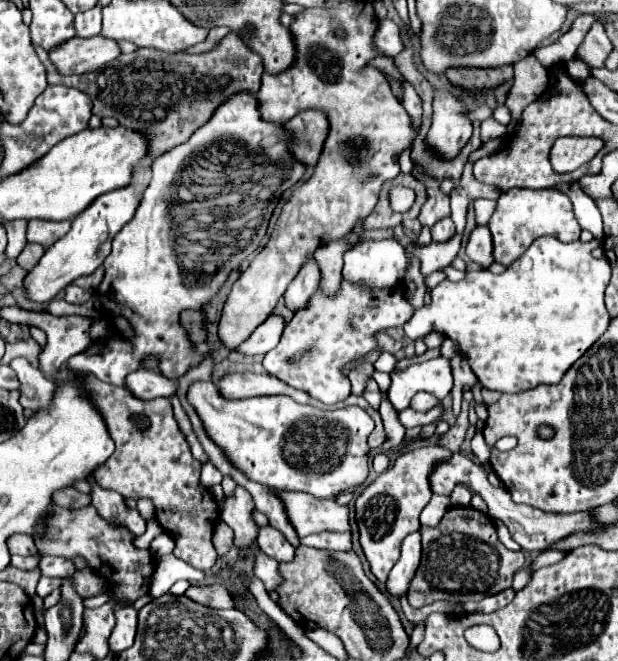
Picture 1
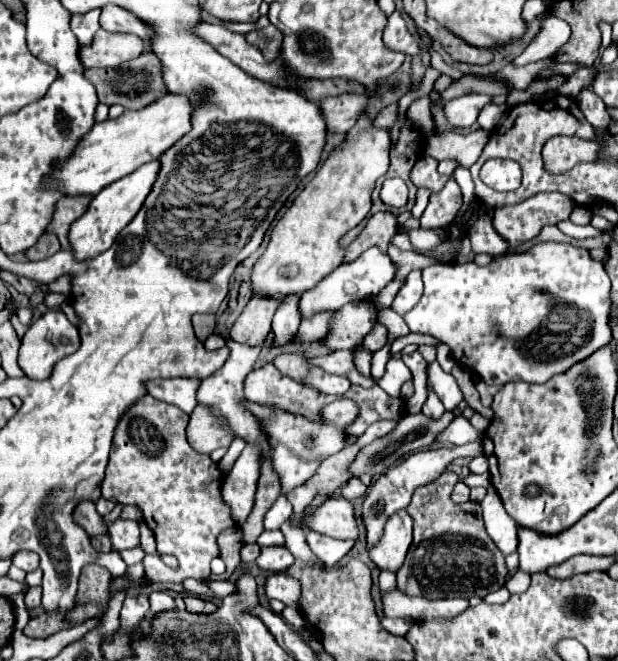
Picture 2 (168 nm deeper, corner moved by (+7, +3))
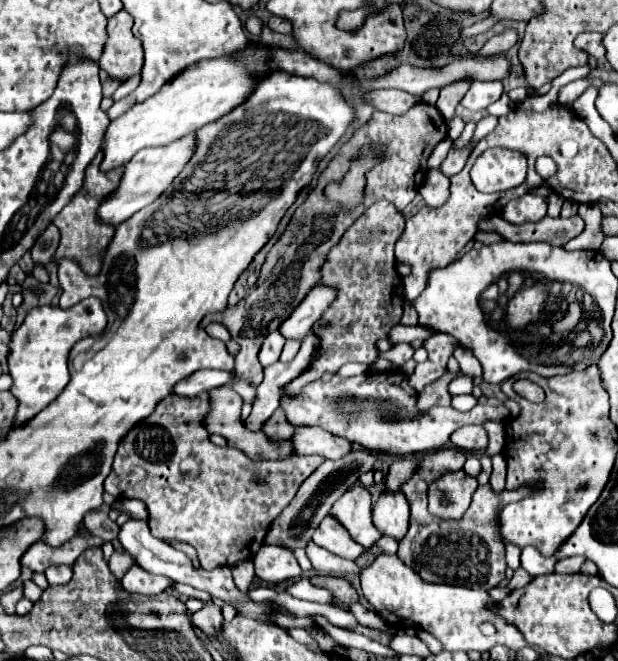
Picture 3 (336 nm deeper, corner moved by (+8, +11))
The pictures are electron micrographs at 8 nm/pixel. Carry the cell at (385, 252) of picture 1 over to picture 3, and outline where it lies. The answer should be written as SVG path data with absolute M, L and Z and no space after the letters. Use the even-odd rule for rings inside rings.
M316 286L296 308L296 312L292 312L292 316L288 320L284 320L284 324L280 326L280 334L286 340L302 340L310 328L314 326L314 322L324 314L326 306L334 300L336 292L332 292L332 288L324 288L324 286Z

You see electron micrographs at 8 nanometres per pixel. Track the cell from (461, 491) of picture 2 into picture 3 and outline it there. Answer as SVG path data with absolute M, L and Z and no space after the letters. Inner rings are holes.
M464 470L444 472L428 488L428 502L430 502L428 510L444 520L460 520L468 510L476 488L478 488L476 476L468 476ZM442 498L448 498L450 504L442 506Z

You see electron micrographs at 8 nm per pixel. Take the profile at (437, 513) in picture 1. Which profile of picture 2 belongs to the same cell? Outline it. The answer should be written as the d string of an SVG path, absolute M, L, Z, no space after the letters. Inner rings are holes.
M407 510L395 512L389 518L385 532L375 548L371 548L369 558L377 564L379 570L397 572L405 560L413 540L413 518Z

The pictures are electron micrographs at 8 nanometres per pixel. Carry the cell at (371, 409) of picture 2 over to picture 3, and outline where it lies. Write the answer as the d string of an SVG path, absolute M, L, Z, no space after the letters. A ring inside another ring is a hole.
M392 370L380 374L368 372L350 378L332 374L326 382L316 380L308 384L296 400L284 394L280 406L294 426L318 426L360 444L364 450L392 458L406 458L410 454L442 448L450 440L452 432L468 424L484 424L488 420L506 424L510 420L510 410L504 404L478 404L470 412L458 412L450 406L432 406L422 414L418 410L418 392L410 386L408 374Z

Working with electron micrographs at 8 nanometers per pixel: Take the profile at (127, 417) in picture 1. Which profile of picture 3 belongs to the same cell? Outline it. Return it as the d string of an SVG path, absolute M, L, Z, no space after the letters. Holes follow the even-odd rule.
M202 392L200 396L194 396L194 398L178 396L178 394L170 394L168 398L164 398L158 404L158 412L154 412L148 420L144 420L136 428L132 428L132 432L120 442L120 448L118 448L114 464L112 464L112 472L104 480L104 490L108 494L112 494L114 498L138 498L138 500L142 500L146 504L146 508L148 508L148 526L150 526L152 536L156 536L160 540L170 540L172 538L172 540L180 540L180 542L186 542L186 544L194 546L196 552L198 552L202 568L204 570L214 570L214 568L220 568L220 566L234 566L238 560L254 558L254 554L264 544L264 536L266 536L270 524L292 502L292 496L298 492L300 484L314 472L314 468L318 468L324 462L324 458L320 458L320 456L292 456L292 458L274 460L274 462L270 462L270 460L268 462L254 462L248 456L244 456L242 452L236 452L234 448L228 448L228 446L220 448L220 446L210 442L210 434L208 434L208 430L204 426L204 418L208 414L210 414L210 396L208 396L208 392Z

